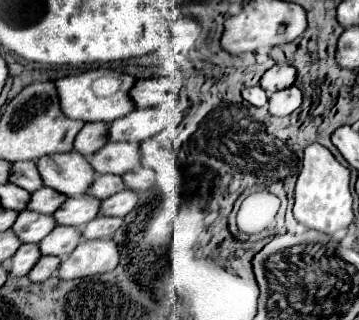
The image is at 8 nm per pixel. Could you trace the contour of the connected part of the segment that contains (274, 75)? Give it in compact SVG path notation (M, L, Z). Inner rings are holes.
M288 63L284 65L274 65L270 67L264 75L262 75L262 89L266 93L274 93L274 91L280 91L280 89L288 89L294 85L294 79L296 79L296 69L290 67Z

